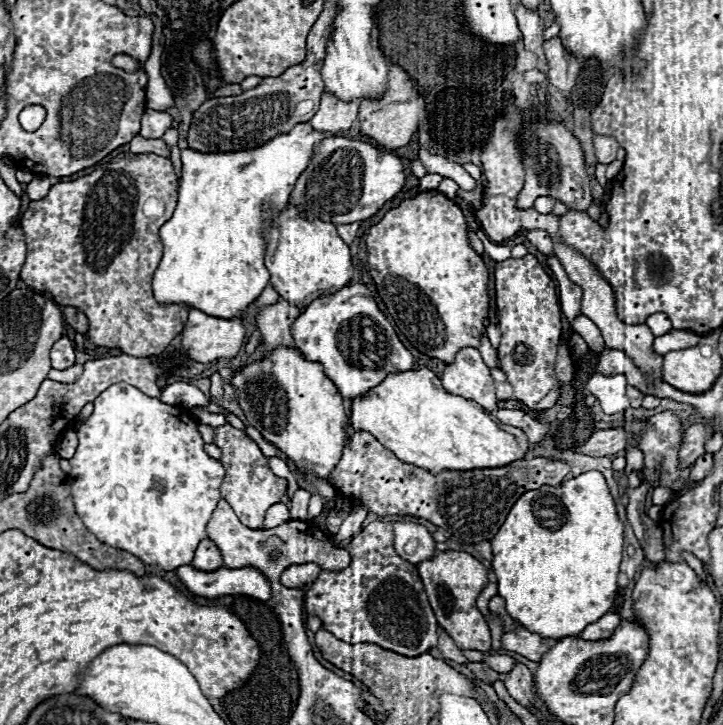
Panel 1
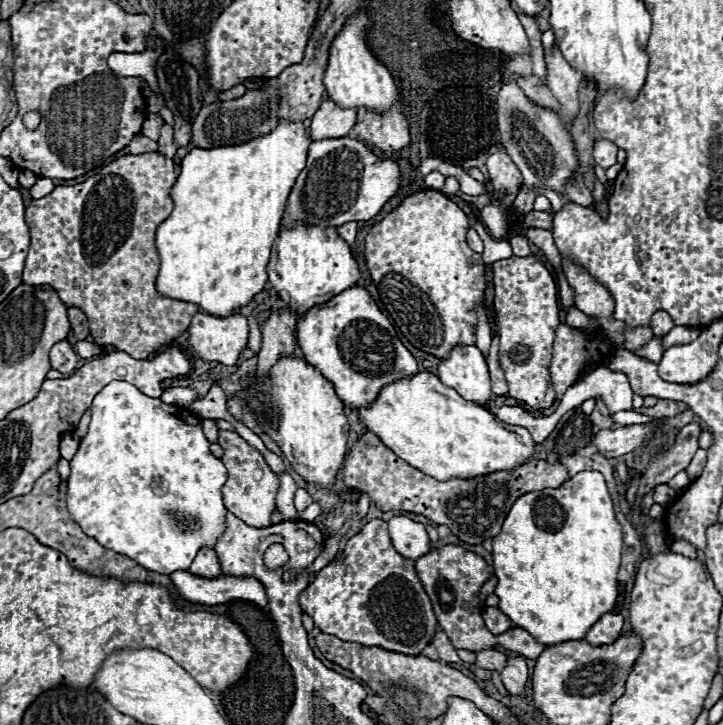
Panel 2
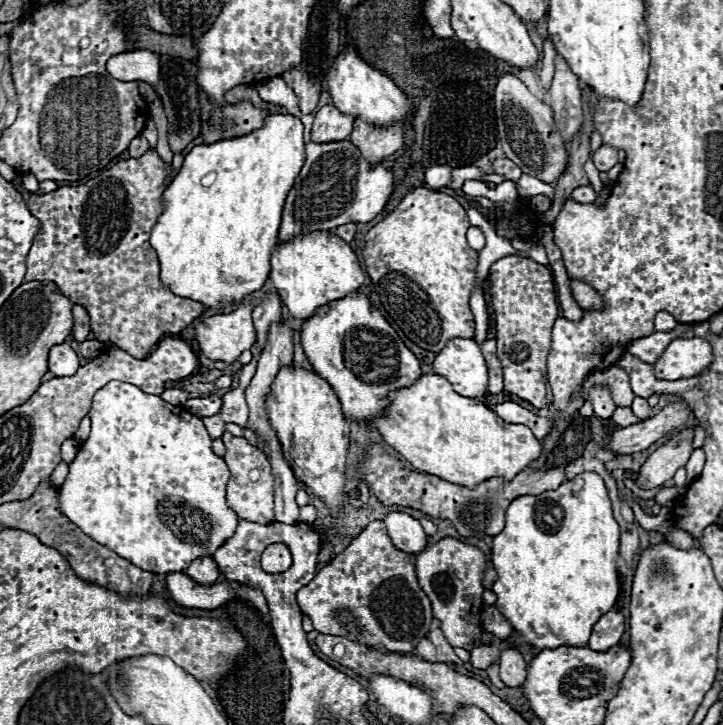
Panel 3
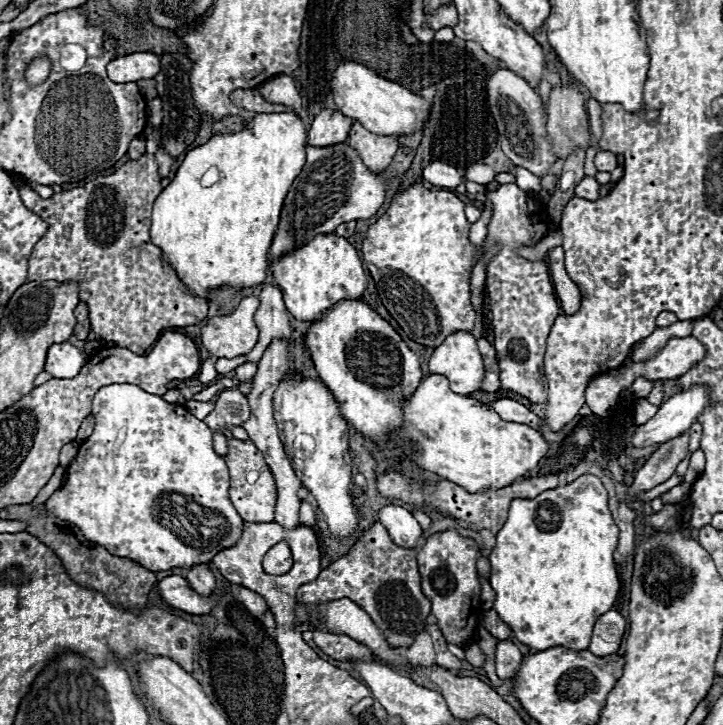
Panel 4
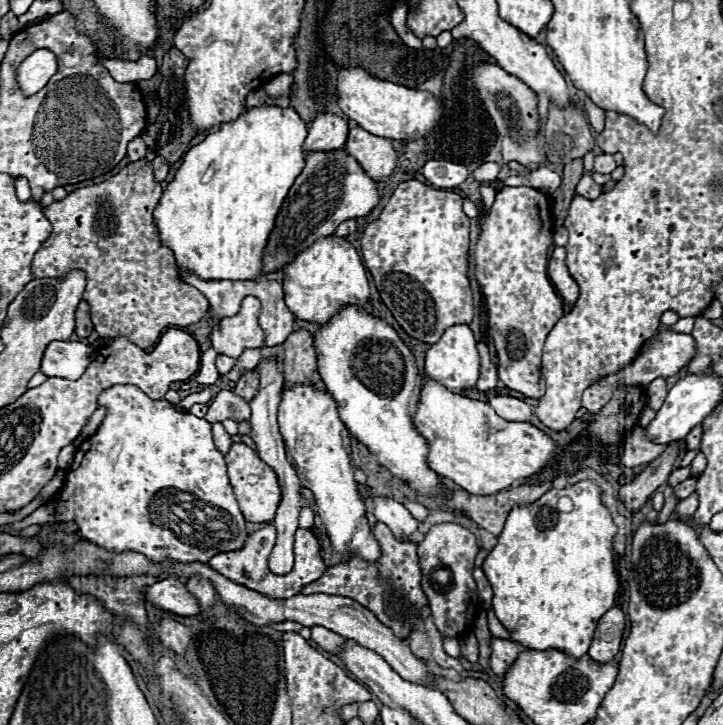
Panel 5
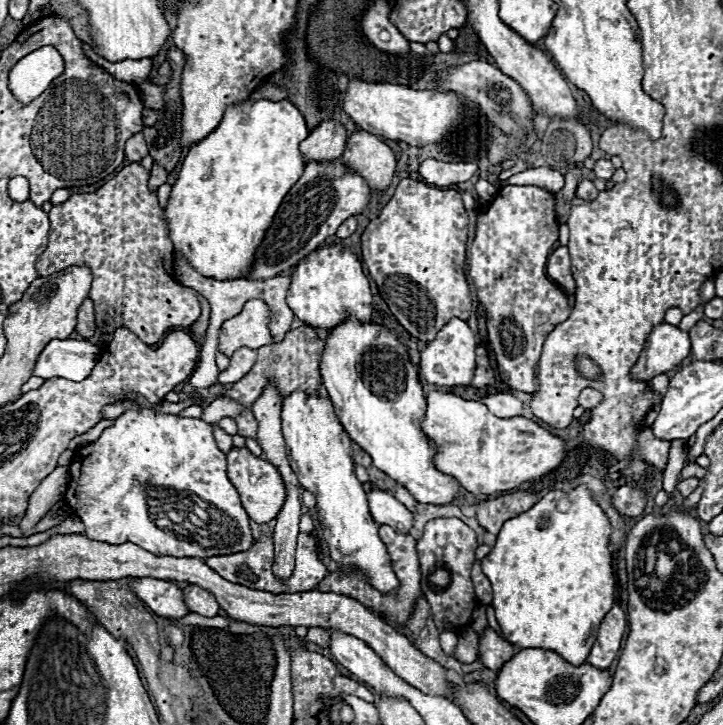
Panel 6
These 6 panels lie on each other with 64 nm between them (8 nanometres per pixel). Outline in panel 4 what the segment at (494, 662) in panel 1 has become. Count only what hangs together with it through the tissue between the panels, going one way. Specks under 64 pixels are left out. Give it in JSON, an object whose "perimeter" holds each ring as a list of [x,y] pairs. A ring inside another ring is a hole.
{"perimeter":[[[470,644],[470,646],[466,648],[466,660],[468,660],[472,666],[482,668],[482,666],[484,666],[486,656],[484,656],[484,652],[482,652],[482,650],[480,650],[476,644]]]}

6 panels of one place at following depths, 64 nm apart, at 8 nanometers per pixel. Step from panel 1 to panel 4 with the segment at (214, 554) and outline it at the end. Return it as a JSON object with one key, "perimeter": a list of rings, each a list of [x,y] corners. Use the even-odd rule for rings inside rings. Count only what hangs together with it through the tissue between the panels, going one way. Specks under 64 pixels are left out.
{"perimeter":[[[194,564],[188,572],[186,572],[186,578],[190,582],[190,586],[200,592],[202,596],[210,594],[214,590],[214,584],[216,584],[216,574],[210,570],[212,566],[210,564]]]}

